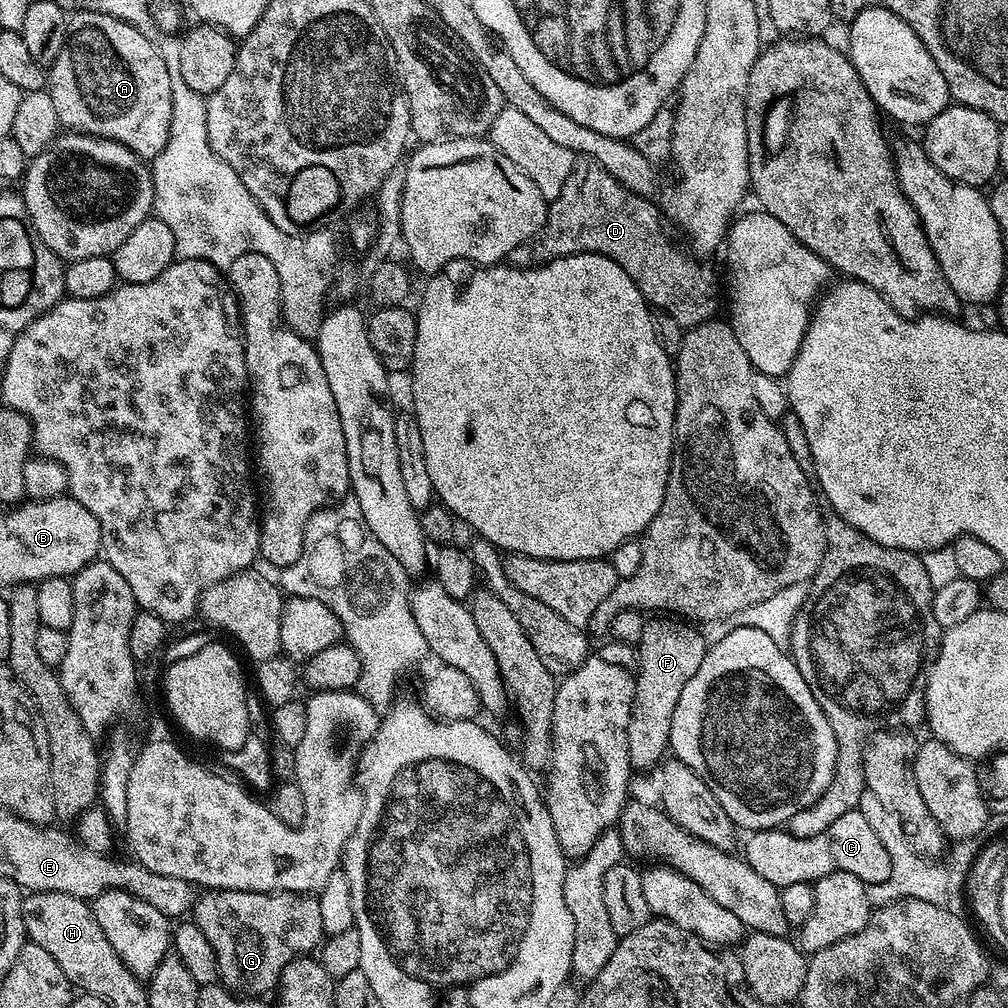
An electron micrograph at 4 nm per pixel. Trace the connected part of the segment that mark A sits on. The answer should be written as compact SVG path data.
M81 10L76 17L73 15L68 21L68 36L62 50L46 76L46 90L50 98L54 98L54 110L61 125L86 136L117 140L135 156L156 157L166 146L170 134L174 76L168 73L167 62L156 53L152 42L134 26L118 18L110 18L110 14Z

